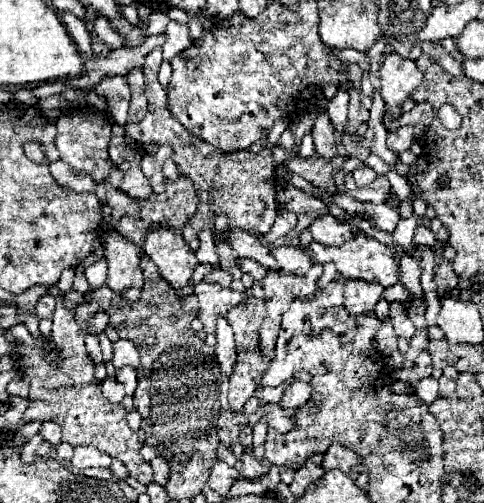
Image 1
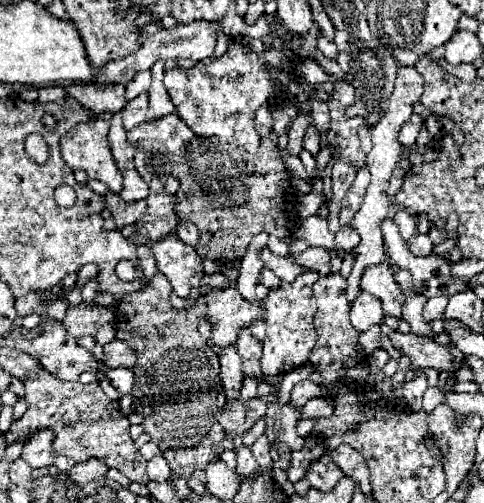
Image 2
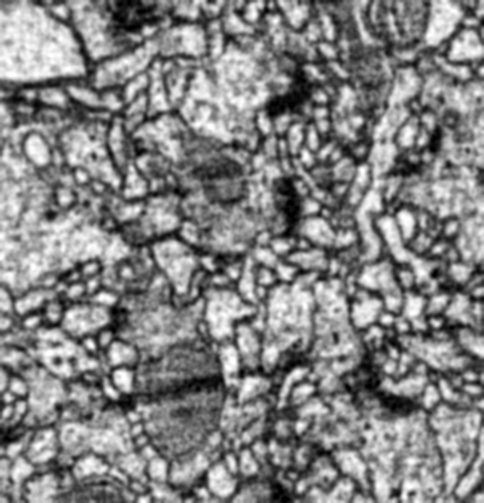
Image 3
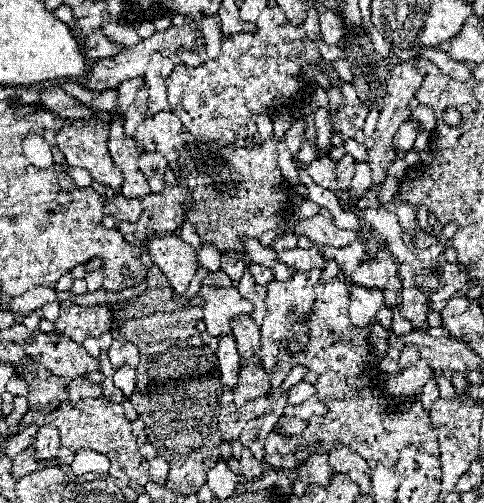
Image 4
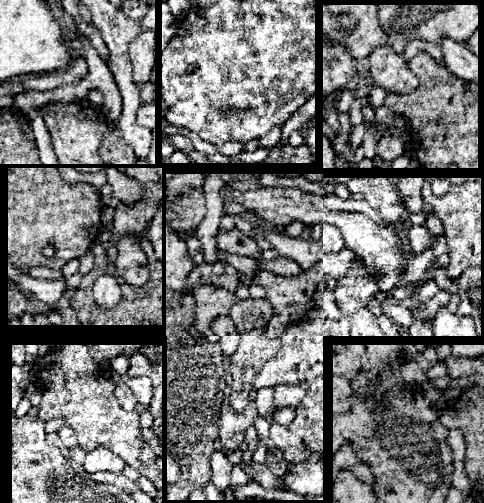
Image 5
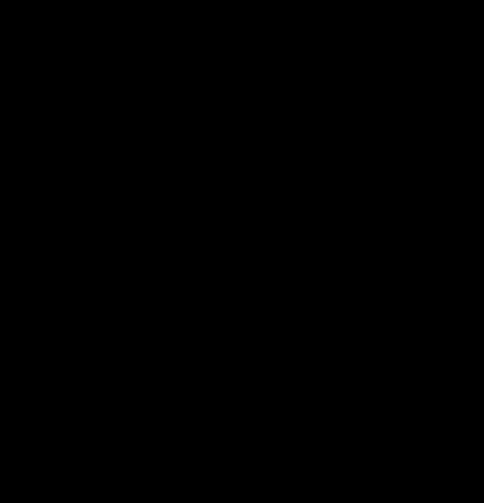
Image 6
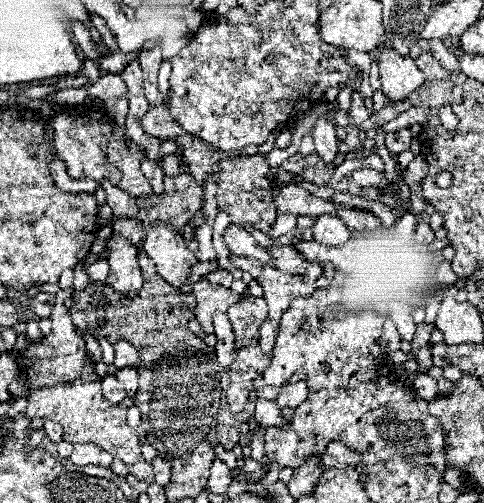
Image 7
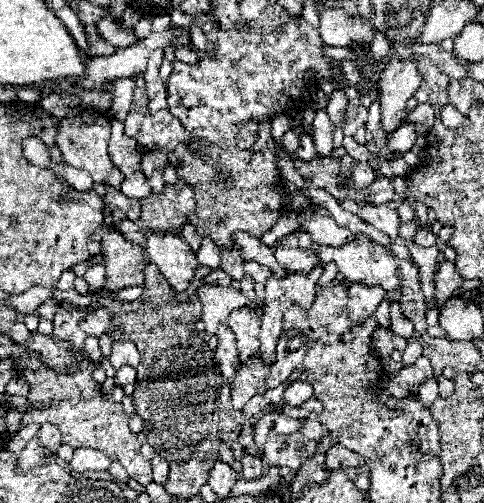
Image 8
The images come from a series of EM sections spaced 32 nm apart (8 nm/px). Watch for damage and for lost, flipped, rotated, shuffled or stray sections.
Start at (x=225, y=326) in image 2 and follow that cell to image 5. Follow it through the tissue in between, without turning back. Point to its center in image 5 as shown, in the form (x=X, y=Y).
(x=211, y=301)

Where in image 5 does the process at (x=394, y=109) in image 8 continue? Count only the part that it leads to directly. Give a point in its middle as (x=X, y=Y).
(x=389, y=70)

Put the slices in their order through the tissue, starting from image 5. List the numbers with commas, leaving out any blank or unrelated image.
5, 7, 1, 8, 4, 3, 2

